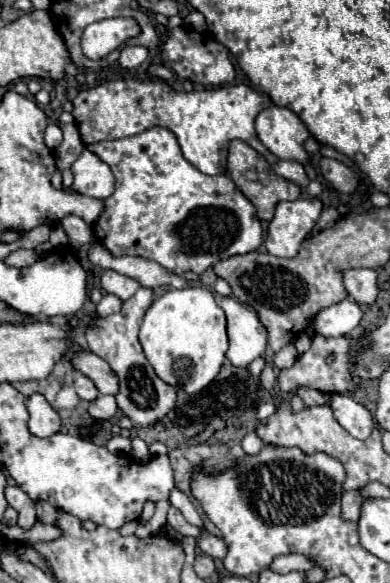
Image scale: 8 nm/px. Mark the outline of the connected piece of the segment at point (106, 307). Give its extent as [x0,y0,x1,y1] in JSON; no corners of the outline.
[96,295,122,317]

